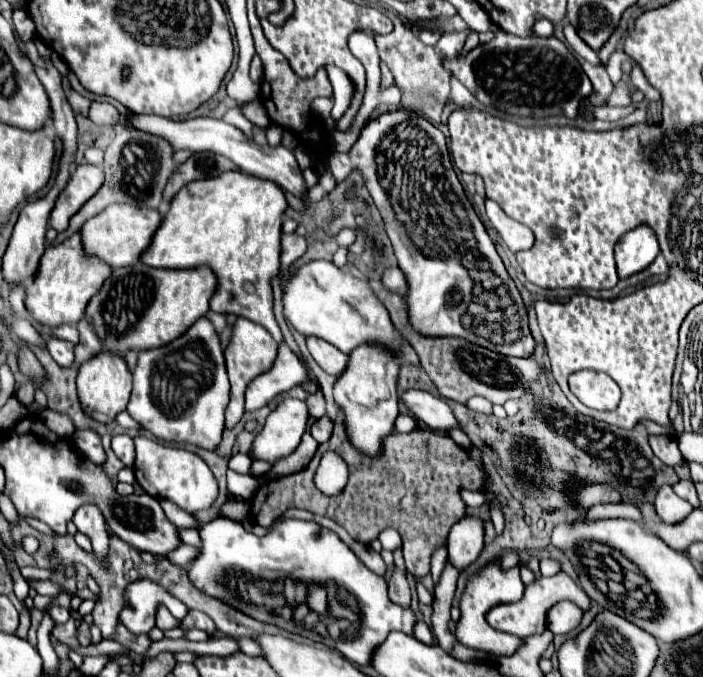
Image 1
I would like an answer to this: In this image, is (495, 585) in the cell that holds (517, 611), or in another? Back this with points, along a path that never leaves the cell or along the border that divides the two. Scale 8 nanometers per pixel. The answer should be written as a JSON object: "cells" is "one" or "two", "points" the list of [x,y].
{"cells":"two","points":[[522,639],[494,630],[488,624],[486,614],[494,606],[498,606],[498,604],[521,600],[525,592],[525,586]]}

